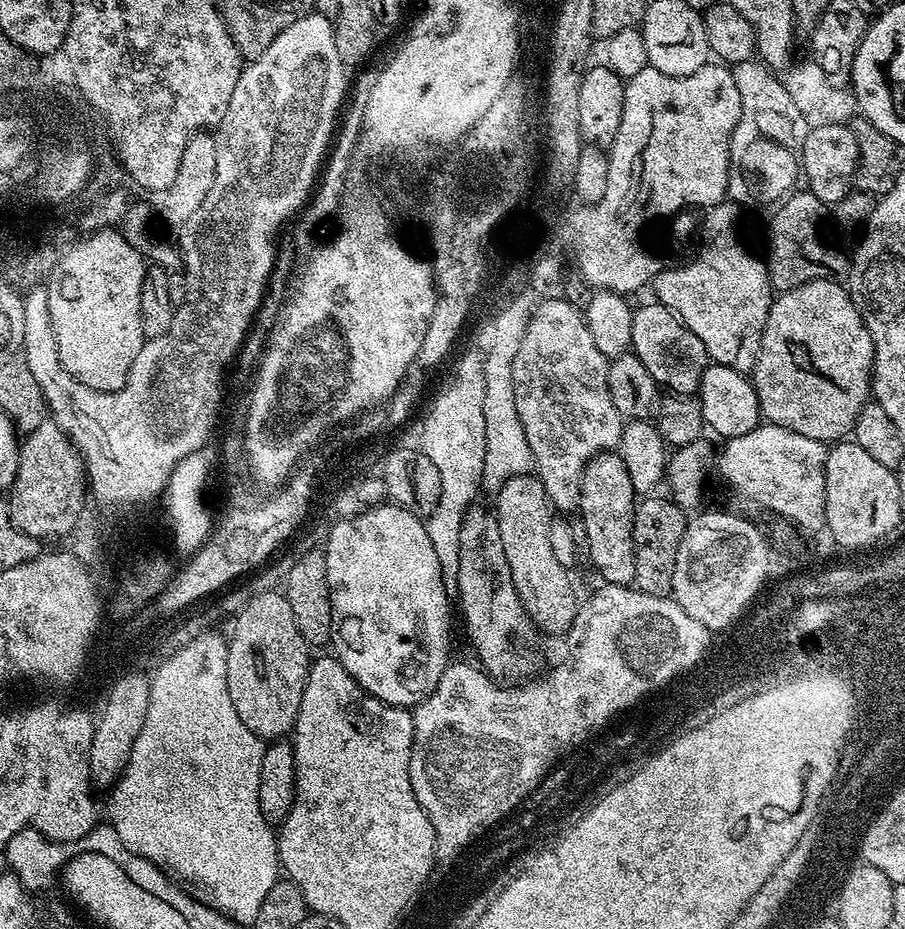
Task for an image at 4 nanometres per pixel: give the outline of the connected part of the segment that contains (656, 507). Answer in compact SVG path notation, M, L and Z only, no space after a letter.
M645 495L636 505L634 514L634 584L651 596L668 596L672 590L674 566L682 534L689 517L685 509L667 495Z

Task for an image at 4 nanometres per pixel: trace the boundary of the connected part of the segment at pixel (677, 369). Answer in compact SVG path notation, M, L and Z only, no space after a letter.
M651 302L637 307L632 314L634 334L631 351L650 370L661 389L678 396L691 396L700 387L702 374L710 363L702 338L691 332L665 304Z

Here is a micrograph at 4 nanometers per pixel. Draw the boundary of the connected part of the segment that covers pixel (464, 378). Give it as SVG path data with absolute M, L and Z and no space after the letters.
M478 351L468 352L456 364L456 373L452 381L436 396L436 401L428 408L424 416L424 429L420 432L419 447L426 457L438 468L441 479L441 496L435 507L428 512L426 523L430 542L434 546L434 555L438 557L438 566L442 570L442 586L446 586L449 597L458 597L458 541L462 530L462 518L466 509L473 507L476 495L482 492L484 463L486 462L486 417L482 406L486 399L486 374L484 358Z

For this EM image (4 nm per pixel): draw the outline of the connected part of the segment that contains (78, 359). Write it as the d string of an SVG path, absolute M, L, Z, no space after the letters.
M102 227L73 239L61 252L56 284L52 284L48 301L62 366L78 382L113 392L126 382L146 339L140 310L146 263L123 231Z

